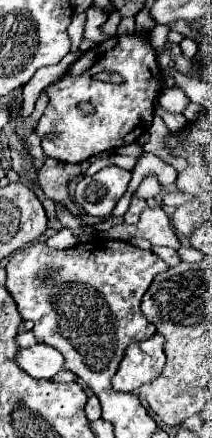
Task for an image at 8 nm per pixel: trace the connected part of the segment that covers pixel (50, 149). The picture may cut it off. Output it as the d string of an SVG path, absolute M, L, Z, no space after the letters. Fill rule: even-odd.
M137 33L123 37L127 37L127 41L113 37L93 47L93 51L87 51L71 65L61 81L47 87L51 101L37 125L37 135L41 137L41 147L47 157L63 163L83 163L97 153L131 143L131 137L137 131L143 133L149 129L153 121L155 99L163 89L163 79L155 63L155 51L145 41L145 37ZM99 71L115 71L125 79L125 83L103 83L93 77ZM81 103L89 103L93 113L81 113Z

